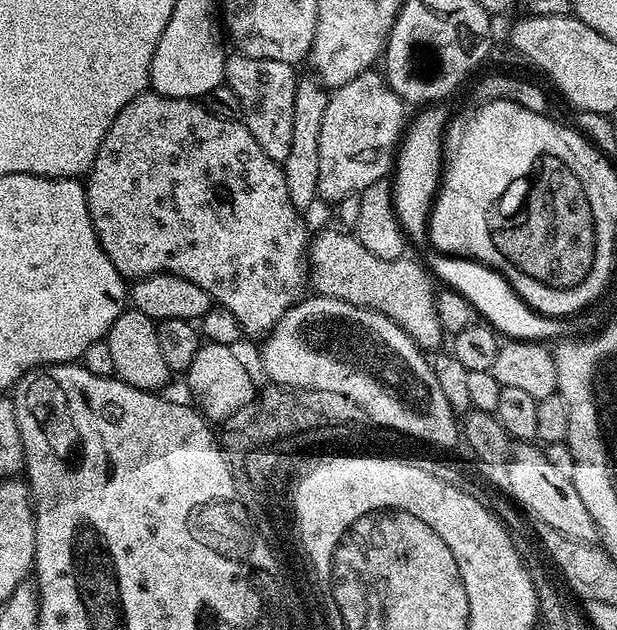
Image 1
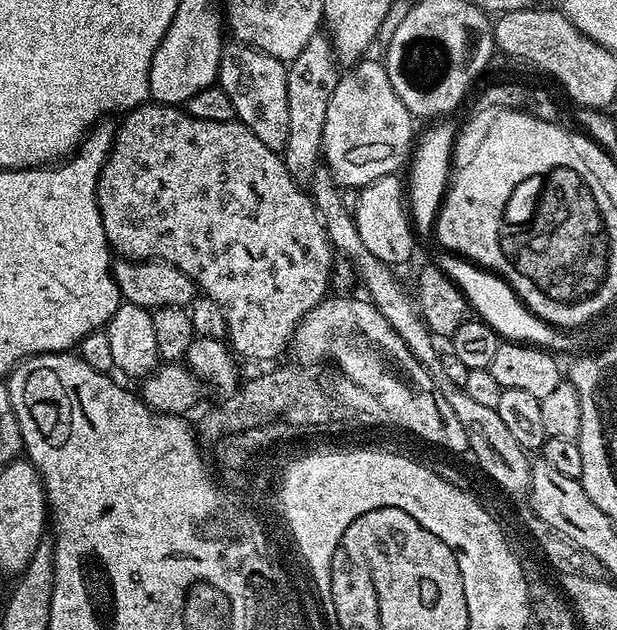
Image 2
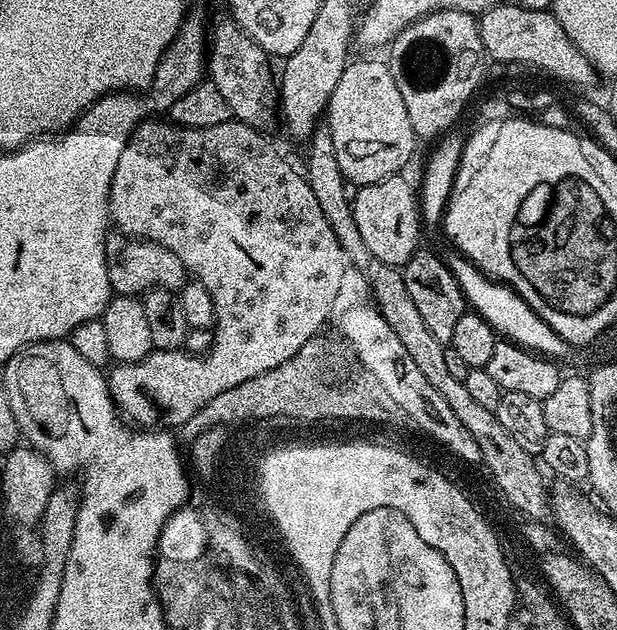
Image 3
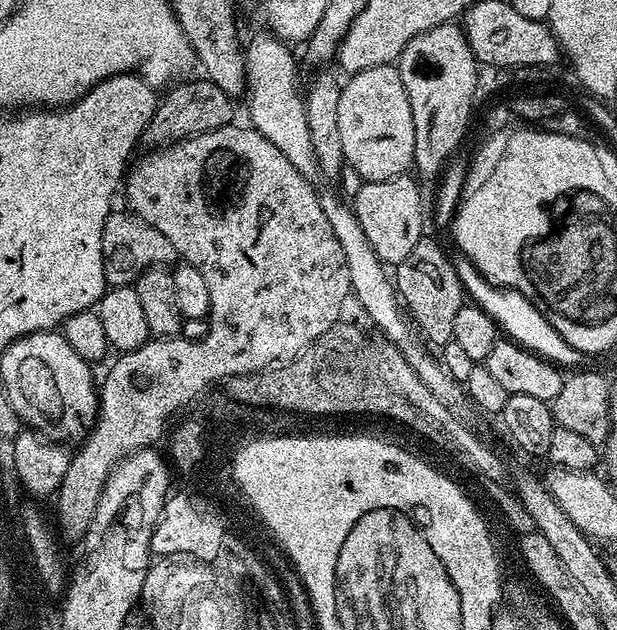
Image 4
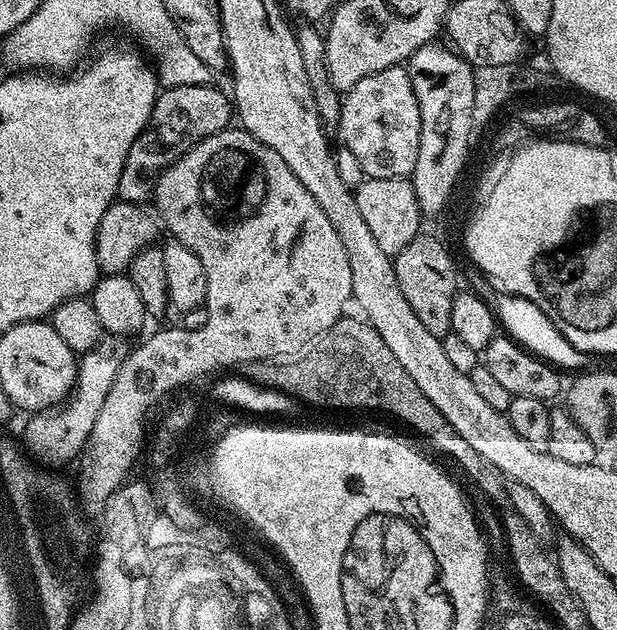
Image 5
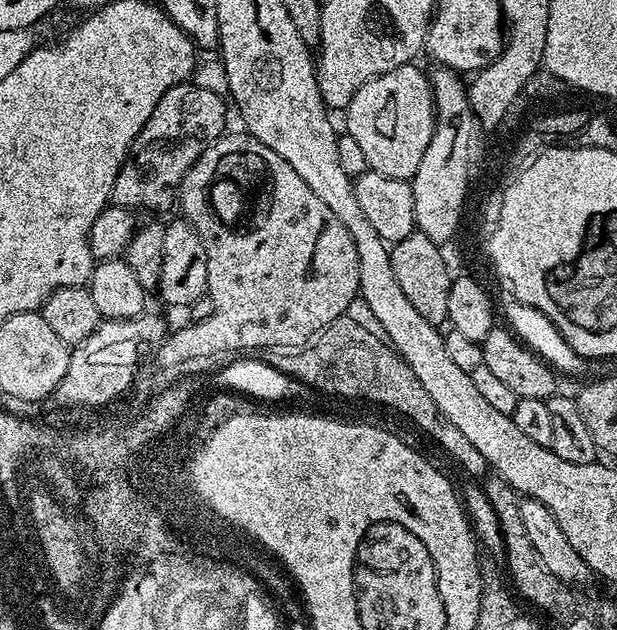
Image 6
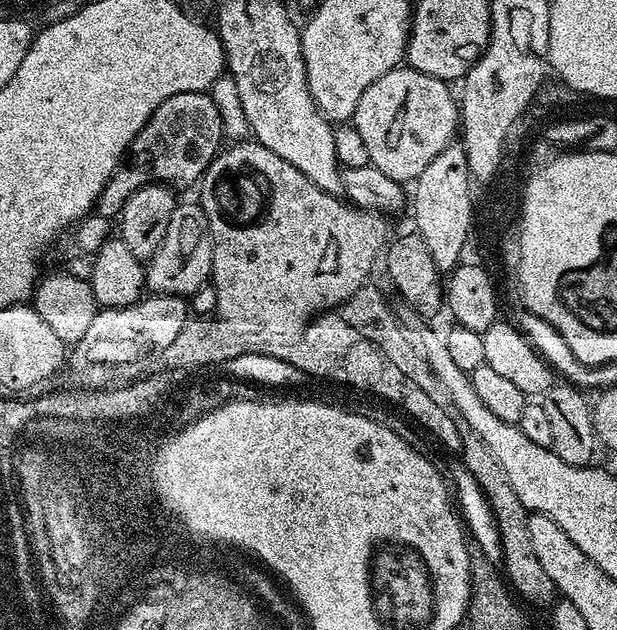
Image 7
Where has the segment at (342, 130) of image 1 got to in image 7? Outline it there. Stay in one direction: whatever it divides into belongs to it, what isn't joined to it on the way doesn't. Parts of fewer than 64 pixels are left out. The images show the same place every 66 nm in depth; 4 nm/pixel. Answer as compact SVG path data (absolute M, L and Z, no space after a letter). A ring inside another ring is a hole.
M401 66L382 74L378 82L366 86L362 98L350 121L351 127L358 130L359 137L366 146L368 162L372 167L382 170L389 178L401 182L415 182L430 166L430 162L453 139L452 131L458 128L458 104L448 93L449 85L439 76L428 76L407 66Z

